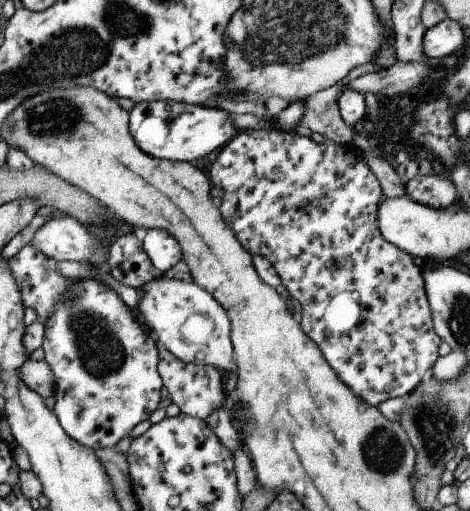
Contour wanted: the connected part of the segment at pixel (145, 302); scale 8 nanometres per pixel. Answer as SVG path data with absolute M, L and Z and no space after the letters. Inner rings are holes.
M163 276L142 284L136 290L141 292L135 306L139 320L146 325L156 345L166 348L182 362L210 365L227 373L235 372L230 323L226 311L209 292L193 282Z

